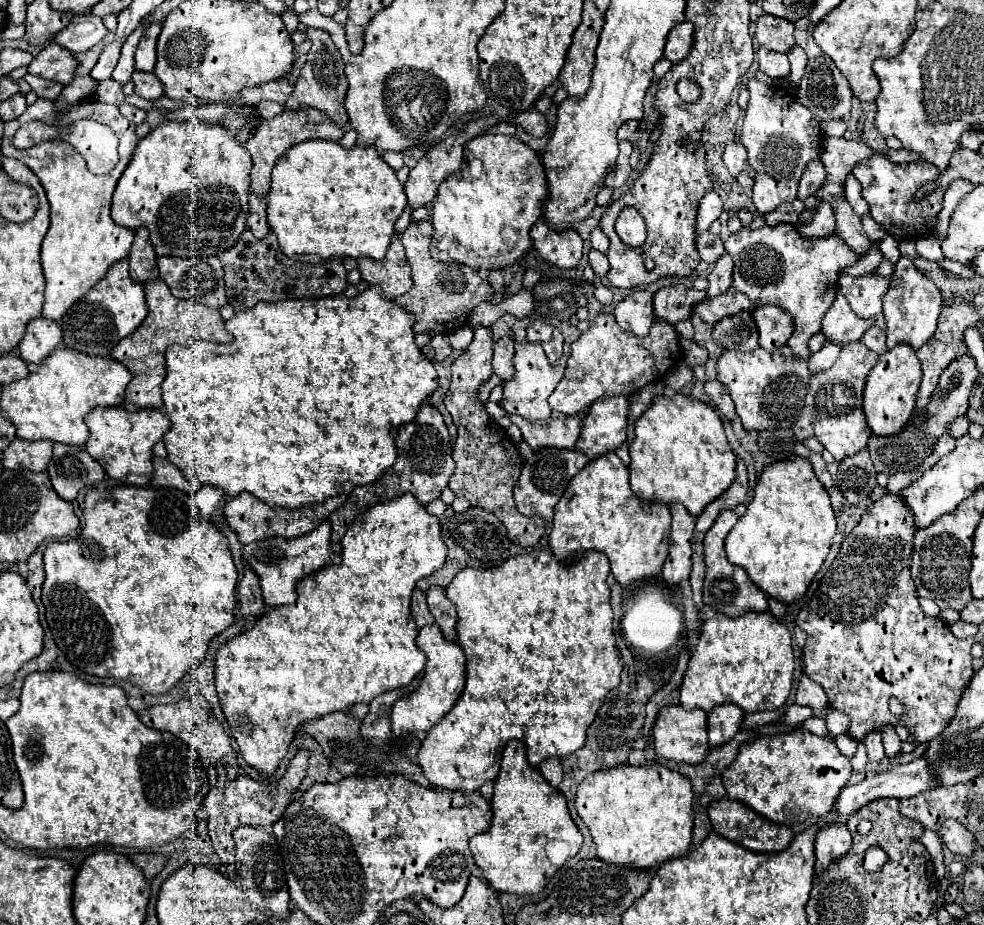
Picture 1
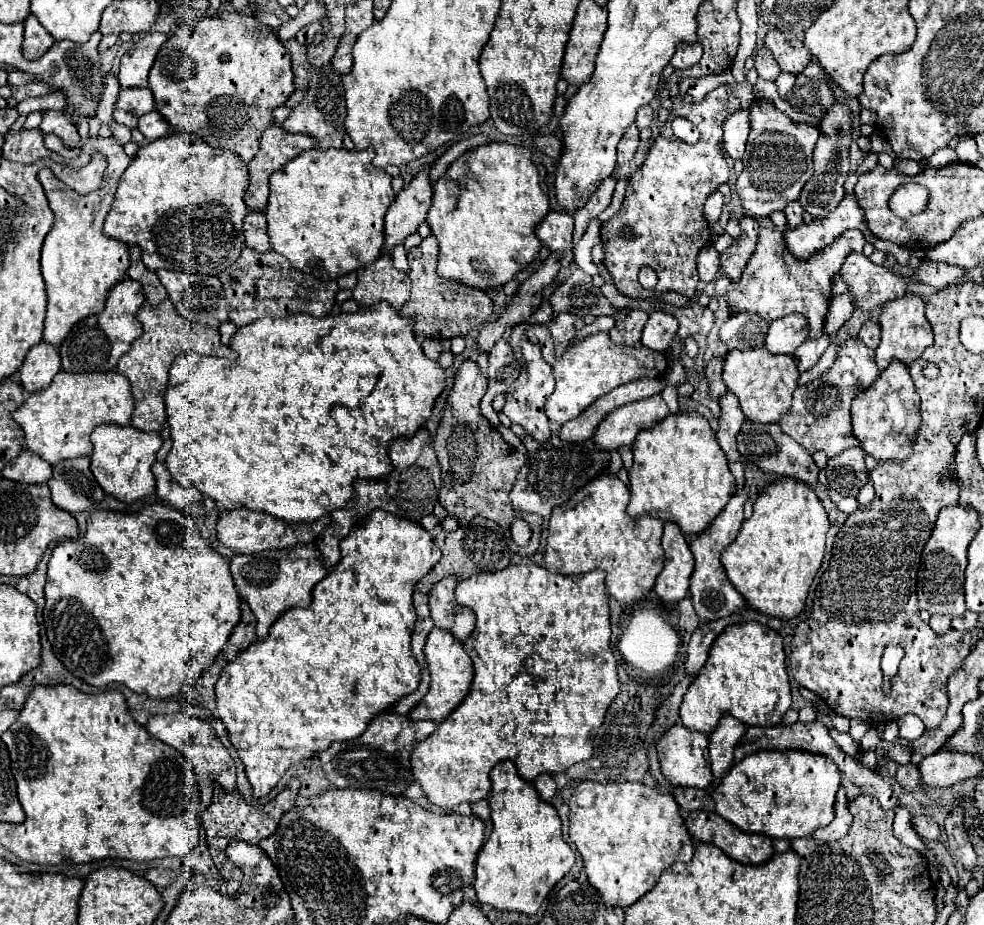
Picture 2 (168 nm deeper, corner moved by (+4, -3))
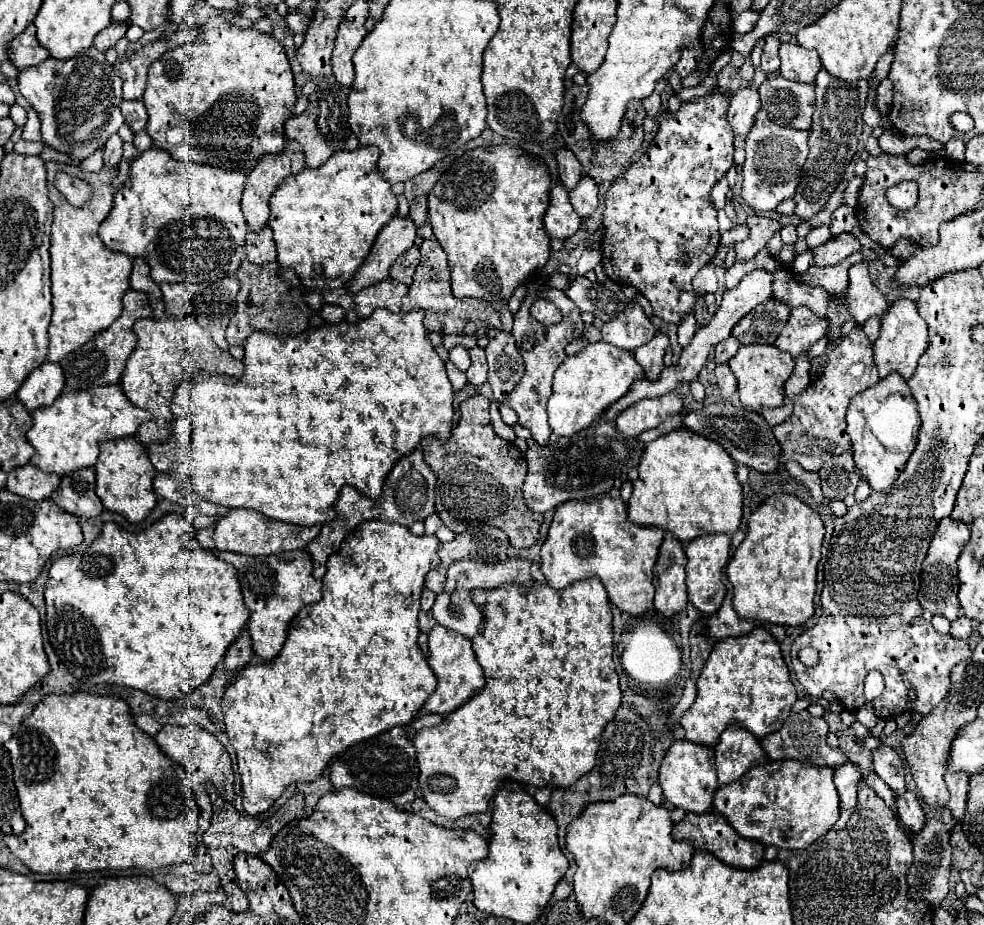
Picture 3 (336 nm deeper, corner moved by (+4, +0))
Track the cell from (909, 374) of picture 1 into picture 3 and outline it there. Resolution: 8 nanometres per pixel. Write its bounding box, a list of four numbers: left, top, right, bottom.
[846,374,922,490]

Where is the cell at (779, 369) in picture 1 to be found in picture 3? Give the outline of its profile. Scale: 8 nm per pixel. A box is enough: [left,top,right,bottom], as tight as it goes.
[728,344,794,412]

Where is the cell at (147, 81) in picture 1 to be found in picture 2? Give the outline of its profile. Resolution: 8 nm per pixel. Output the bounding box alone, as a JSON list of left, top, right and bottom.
[114,89,154,117]

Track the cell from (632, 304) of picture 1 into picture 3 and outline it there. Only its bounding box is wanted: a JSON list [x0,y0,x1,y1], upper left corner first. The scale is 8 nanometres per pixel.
[602,306,656,350]

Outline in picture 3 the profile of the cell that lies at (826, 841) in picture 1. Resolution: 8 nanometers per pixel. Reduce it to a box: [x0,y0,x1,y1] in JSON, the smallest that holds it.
[834,762,862,830]

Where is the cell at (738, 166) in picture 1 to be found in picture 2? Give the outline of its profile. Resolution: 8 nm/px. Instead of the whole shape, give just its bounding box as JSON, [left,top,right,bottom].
[724,109,750,161]

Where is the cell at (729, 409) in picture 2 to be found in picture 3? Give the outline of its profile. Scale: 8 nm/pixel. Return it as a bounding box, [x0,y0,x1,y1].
[714,364,738,398]

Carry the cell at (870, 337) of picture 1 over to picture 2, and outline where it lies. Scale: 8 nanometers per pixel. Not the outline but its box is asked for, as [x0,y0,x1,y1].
[858,321,880,349]

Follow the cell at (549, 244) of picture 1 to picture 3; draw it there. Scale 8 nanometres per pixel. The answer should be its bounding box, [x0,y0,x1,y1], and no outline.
[544,184,580,238]

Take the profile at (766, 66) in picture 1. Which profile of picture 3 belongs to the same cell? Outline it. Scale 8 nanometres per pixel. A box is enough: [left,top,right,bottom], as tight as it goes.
[760,34,780,74]

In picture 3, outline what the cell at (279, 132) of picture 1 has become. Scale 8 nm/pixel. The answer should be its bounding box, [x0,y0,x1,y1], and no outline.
[242,142,306,230]

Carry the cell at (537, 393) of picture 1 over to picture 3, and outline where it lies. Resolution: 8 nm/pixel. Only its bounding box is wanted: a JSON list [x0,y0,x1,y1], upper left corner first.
[506,278,584,444]

